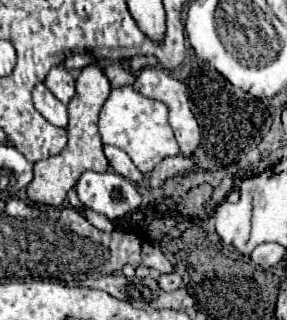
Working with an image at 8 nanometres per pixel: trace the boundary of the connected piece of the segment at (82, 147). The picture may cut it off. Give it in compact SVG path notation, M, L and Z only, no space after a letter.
M84 67L80 77L76 79L76 95L68 103L68 113L70 113L70 125L68 125L68 145L60 155L54 155L46 161L38 161L34 165L34 181L28 187L28 197L36 203L46 203L46 205L56 205L60 207L62 201L66 199L66 193L78 183L80 175L88 169L104 173L108 169L108 161L102 151L102 141L98 135L98 113L102 105L106 103L112 87L106 77L106 73L100 67Z

